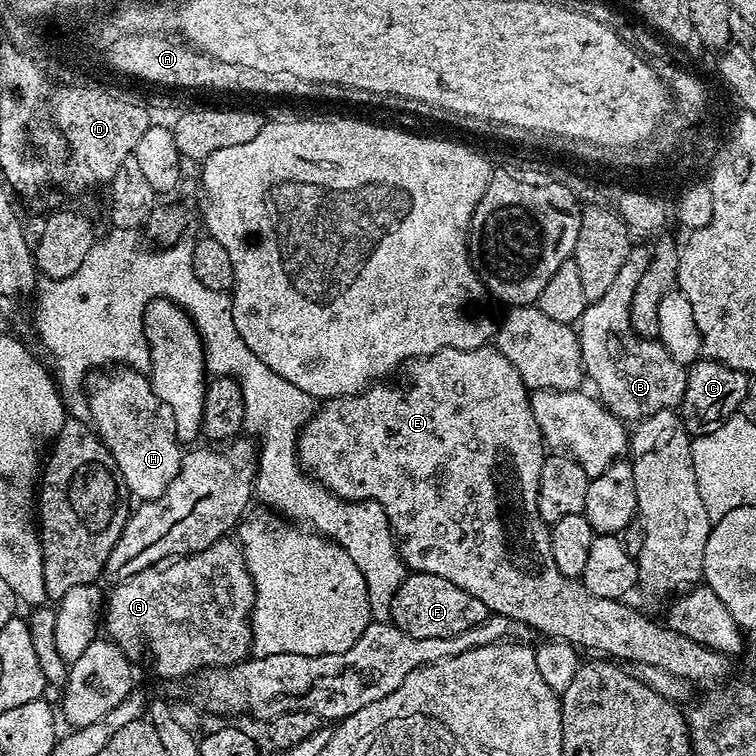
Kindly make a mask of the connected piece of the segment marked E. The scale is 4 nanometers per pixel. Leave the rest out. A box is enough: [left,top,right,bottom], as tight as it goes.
[296,346,730,682]

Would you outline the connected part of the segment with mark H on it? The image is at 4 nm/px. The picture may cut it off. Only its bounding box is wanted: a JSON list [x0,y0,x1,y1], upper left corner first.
[86,366,182,502]

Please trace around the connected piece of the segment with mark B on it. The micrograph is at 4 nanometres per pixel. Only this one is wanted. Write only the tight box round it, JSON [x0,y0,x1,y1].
[578,246,688,422]

